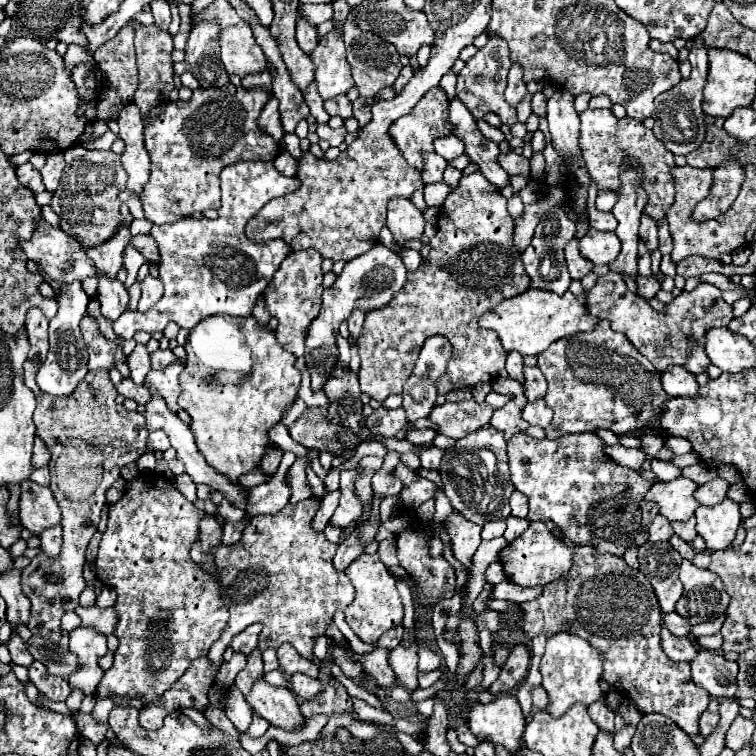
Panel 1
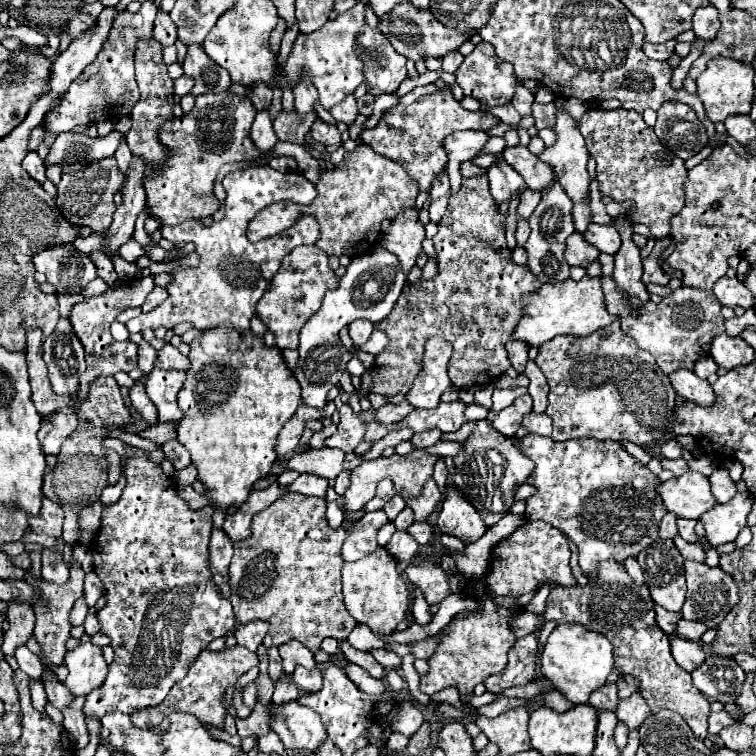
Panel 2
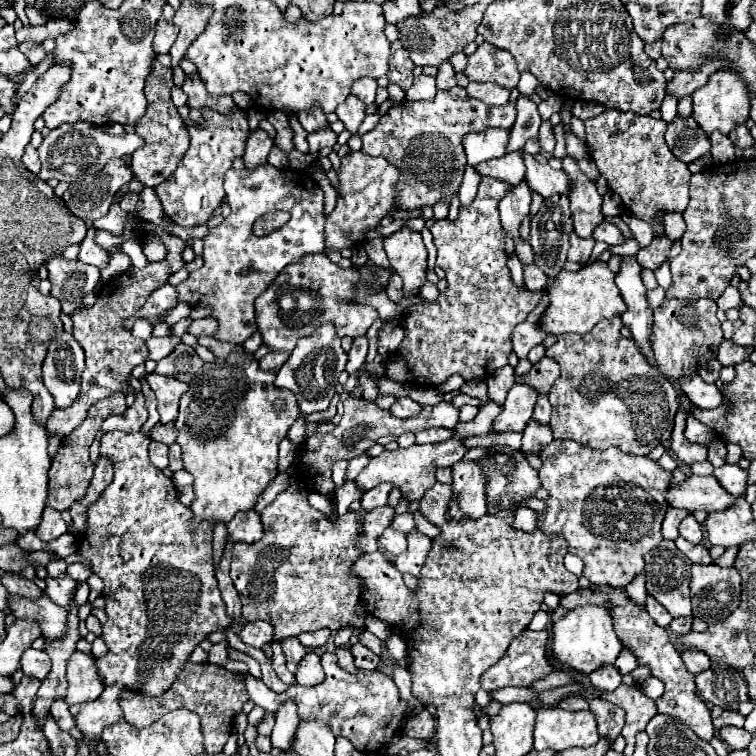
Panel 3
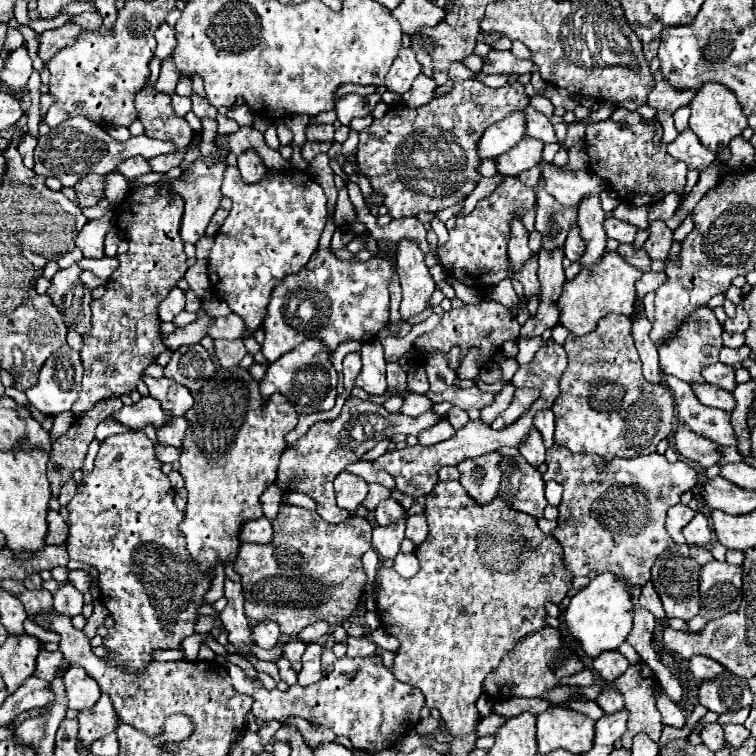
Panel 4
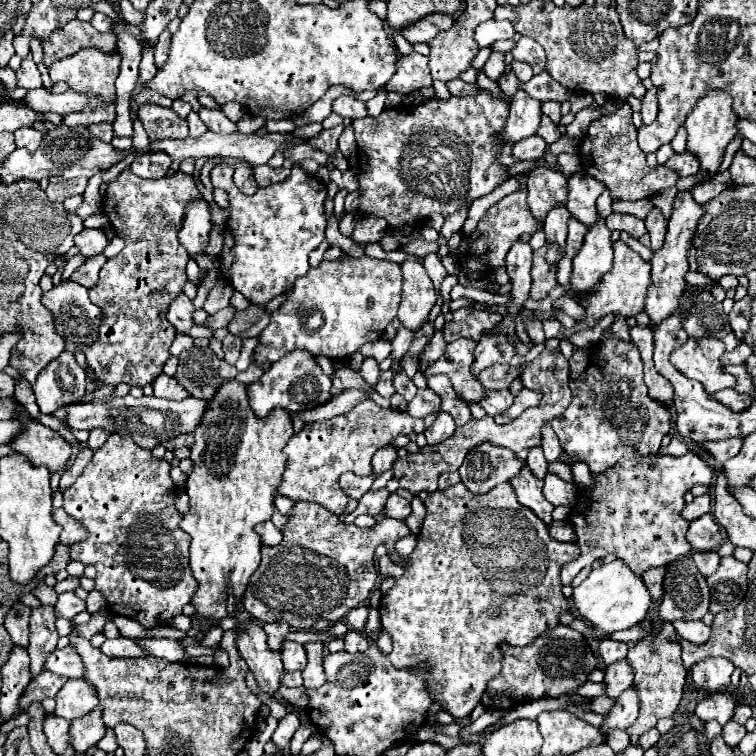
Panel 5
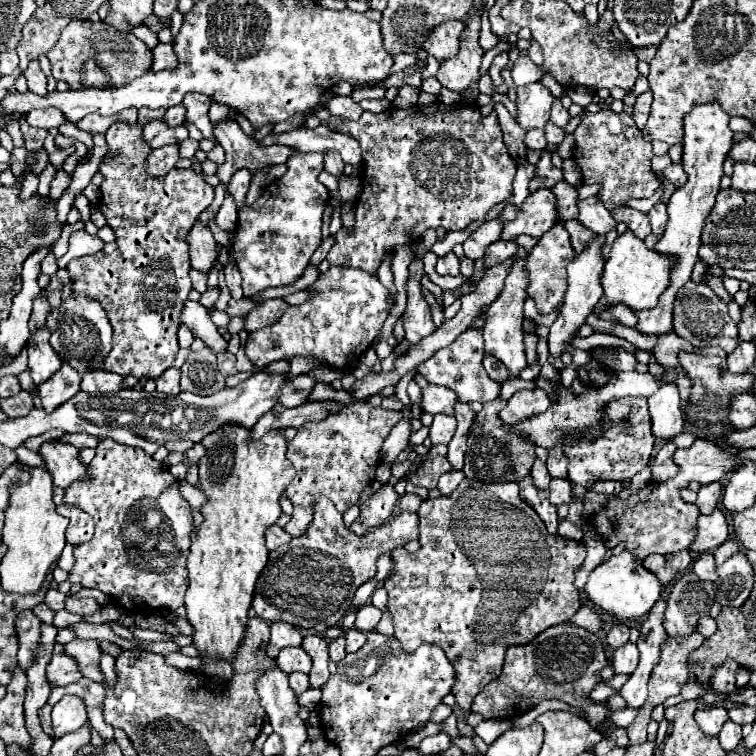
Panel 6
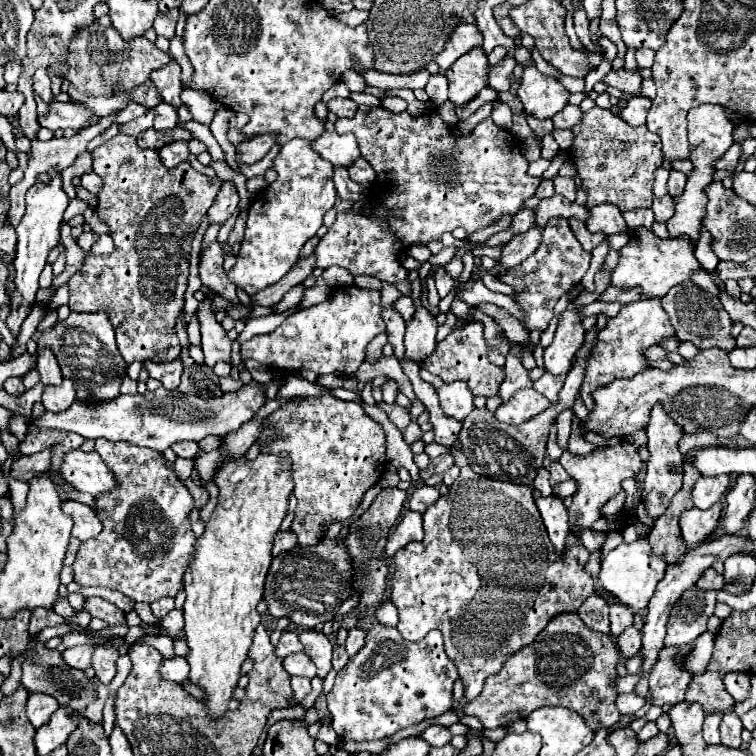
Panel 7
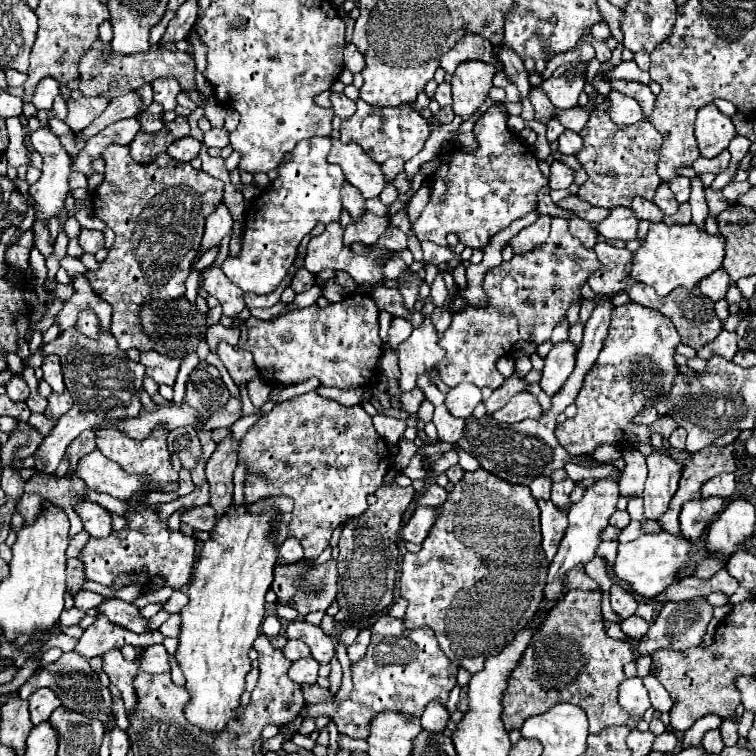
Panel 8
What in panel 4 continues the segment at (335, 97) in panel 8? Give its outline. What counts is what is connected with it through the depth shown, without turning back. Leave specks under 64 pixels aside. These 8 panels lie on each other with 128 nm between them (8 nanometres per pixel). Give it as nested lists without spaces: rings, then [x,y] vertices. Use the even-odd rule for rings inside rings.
[[[377,92],[370,94],[370,96],[358,96],[358,94],[346,94],[340,96],[336,102],[336,114],[338,120],[344,126],[350,126],[350,122],[354,118],[362,118],[368,116],[372,112],[372,108],[376,106],[376,102],[380,102],[381,95]]]

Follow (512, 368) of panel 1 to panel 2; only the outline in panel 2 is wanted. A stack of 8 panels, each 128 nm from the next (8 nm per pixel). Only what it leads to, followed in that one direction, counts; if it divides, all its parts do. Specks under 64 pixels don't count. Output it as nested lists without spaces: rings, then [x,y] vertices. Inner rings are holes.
[[[510,340],[510,342],[506,344],[506,352],[508,352],[508,358],[510,358],[512,368],[514,368],[518,374],[522,374],[522,372],[524,372],[524,366],[526,366],[526,362],[528,362],[528,346]]]

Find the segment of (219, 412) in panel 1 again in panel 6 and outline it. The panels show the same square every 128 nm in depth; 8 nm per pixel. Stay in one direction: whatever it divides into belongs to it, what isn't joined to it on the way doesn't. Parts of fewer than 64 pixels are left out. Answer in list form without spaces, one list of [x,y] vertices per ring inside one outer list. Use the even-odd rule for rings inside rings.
[[[226,424],[220,430],[206,434],[200,444],[206,448],[206,454],[198,460],[200,478],[196,482],[196,488],[206,494],[208,502],[200,508],[200,514],[204,516],[202,524],[190,534],[192,546],[188,554],[190,586],[186,592],[186,616],[188,622],[194,626],[194,646],[198,646],[198,650],[202,652],[204,664],[210,664],[216,660],[230,662],[234,650],[240,644],[240,636],[244,636],[244,624],[248,622],[254,584],[268,560],[264,532],[266,526],[272,526],[282,514],[278,500],[284,488],[290,484],[294,468],[286,458],[288,442],[280,434],[280,430],[272,430],[260,440],[252,440],[248,428],[238,424]]]

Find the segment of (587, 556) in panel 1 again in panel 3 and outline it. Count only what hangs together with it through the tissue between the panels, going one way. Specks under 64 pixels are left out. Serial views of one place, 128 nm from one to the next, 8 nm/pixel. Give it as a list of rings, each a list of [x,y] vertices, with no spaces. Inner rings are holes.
[[[578,588],[572,594],[560,596],[560,606],[564,610],[574,610],[576,606],[586,606],[586,604],[594,604],[594,606],[608,606],[610,608],[610,616],[612,616],[612,624],[614,624],[614,632],[620,638],[620,642],[636,656],[638,666],[646,666],[650,668],[650,676],[658,678],[664,682],[664,694],[656,700],[658,712],[660,714],[668,714],[668,716],[676,716],[680,718],[686,726],[690,726],[694,730],[694,734],[702,740],[710,740],[714,736],[714,726],[712,726],[712,718],[710,718],[710,710],[706,706],[706,702],[696,694],[694,688],[694,676],[684,668],[678,650],[672,646],[670,636],[664,628],[660,628],[650,614],[646,612],[644,606],[638,606],[636,602],[632,602],[624,588],[610,588],[608,592],[594,592],[590,588],[582,590]]]

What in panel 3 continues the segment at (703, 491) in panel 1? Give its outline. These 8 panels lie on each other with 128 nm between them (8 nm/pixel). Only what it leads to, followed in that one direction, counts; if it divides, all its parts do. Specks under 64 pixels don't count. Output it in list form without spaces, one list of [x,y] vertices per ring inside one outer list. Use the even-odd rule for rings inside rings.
[[[724,464],[720,468],[714,470],[716,480],[720,482],[720,486],[732,494],[732,496],[742,496],[746,492],[746,478],[748,478],[748,470],[742,470],[738,464]]]

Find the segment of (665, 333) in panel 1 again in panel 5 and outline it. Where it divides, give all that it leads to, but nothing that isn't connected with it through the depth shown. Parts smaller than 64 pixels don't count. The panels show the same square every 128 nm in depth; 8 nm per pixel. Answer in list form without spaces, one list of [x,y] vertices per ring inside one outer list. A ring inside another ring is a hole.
[[[714,336],[688,338],[688,342],[670,354],[670,362],[686,378],[698,380],[706,392],[718,392],[722,388],[732,388],[736,380],[720,370],[720,356],[724,354],[724,344]]]

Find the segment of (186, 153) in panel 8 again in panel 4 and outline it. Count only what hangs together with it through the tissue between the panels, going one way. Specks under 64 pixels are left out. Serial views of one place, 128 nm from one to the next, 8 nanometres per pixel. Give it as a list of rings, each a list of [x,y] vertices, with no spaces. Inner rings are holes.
[[[134,156],[134,158],[124,160],[114,172],[122,174],[124,178],[130,180],[130,178],[134,178],[134,176],[142,176],[142,174],[148,174],[148,172],[152,172],[152,170],[150,170],[148,162],[146,162],[142,156]]]

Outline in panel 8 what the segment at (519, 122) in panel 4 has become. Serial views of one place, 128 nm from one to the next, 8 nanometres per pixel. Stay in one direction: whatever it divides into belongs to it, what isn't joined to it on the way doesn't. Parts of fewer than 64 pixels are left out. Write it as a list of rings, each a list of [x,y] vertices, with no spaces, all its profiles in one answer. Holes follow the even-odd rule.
[[[576,62],[576,64],[564,64],[560,66],[548,80],[540,82],[536,88],[540,88],[554,108],[568,110],[578,104],[578,96],[584,90],[584,70],[586,62]]]

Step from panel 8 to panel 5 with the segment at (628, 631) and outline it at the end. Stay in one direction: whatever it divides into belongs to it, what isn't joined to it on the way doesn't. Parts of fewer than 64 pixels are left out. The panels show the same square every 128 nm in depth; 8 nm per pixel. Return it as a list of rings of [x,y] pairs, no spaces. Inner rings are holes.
[[[622,660],[620,664],[612,664],[612,666],[606,666],[606,678],[604,678],[604,684],[606,684],[606,696],[616,700],[626,688],[630,688],[632,684],[632,668],[628,668],[628,660]]]

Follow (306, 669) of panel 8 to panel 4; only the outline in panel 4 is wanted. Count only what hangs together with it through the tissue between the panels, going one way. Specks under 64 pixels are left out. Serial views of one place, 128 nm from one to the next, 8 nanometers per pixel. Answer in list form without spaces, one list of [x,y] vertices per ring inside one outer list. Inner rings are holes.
[[[290,640],[290,642],[286,642],[286,644],[282,646],[284,656],[288,656],[288,660],[290,660],[290,664],[292,664],[292,668],[294,668],[296,672],[300,672],[300,668],[302,668],[300,658],[302,658],[304,650],[306,650],[306,644],[300,642],[300,640]]]

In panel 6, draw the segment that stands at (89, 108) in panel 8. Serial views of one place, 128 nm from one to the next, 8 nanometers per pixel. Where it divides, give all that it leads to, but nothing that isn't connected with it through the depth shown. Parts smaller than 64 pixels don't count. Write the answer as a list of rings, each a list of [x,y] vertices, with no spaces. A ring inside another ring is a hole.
[[[46,108],[46,110],[32,110],[26,114],[26,122],[30,126],[36,126],[36,128],[44,128],[44,130],[50,130],[50,128],[58,128],[60,124],[64,124],[64,116],[62,112],[58,112],[56,108]]]

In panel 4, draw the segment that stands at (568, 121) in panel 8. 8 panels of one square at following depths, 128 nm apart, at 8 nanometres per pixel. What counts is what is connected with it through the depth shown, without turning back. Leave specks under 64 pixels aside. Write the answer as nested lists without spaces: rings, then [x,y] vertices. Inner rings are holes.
[[[534,96],[534,98],[530,100],[530,104],[532,104],[538,112],[542,112],[546,118],[550,118],[550,116],[552,116],[552,112],[554,112],[552,102],[550,102],[548,98],[544,98],[544,96]]]

